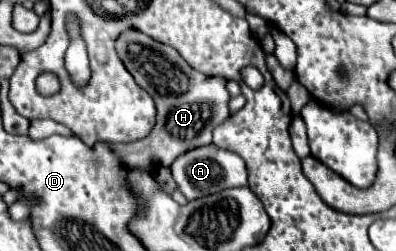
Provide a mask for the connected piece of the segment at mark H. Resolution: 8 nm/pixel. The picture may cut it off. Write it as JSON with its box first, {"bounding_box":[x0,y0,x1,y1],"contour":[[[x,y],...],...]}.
{"bounding_box":[108,29,230,171],"contour":[[[136,29],[122,33],[118,39],[118,55],[136,83],[148,91],[156,105],[156,125],[150,135],[132,143],[108,143],[126,167],[150,171],[150,161],[160,161],[170,167],[180,153],[212,143],[212,129],[230,115],[226,79],[194,71],[172,47],[158,43]]]}

